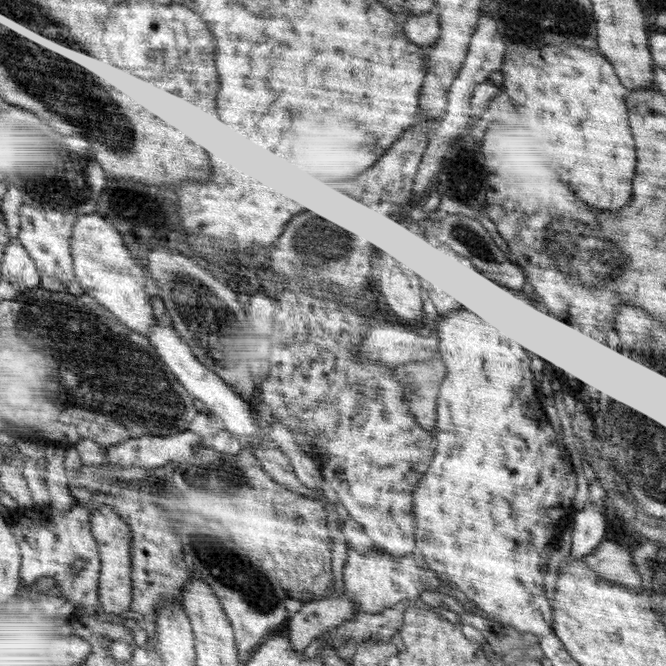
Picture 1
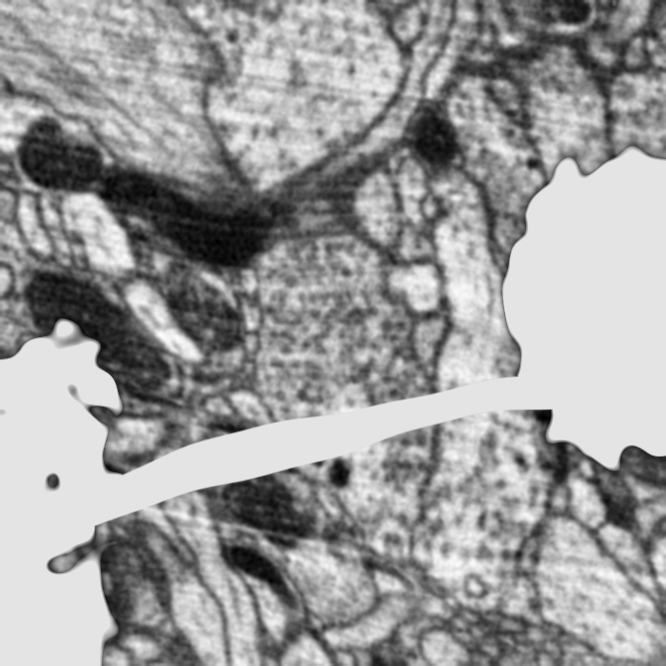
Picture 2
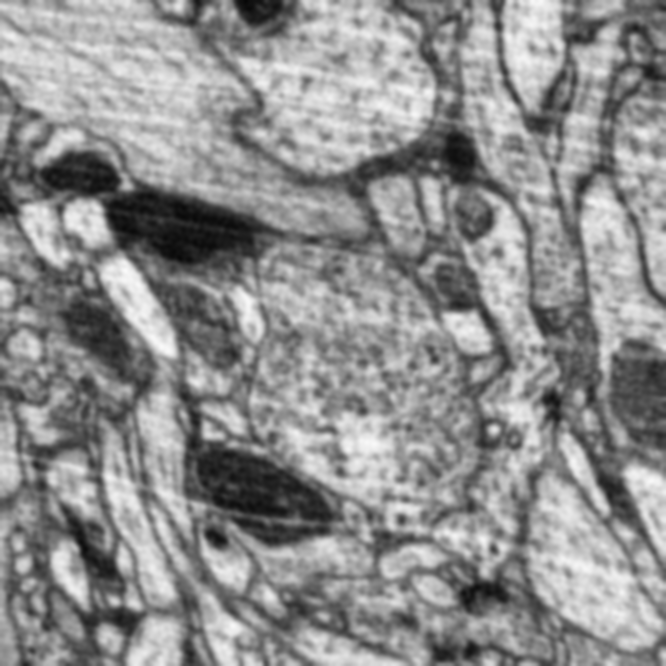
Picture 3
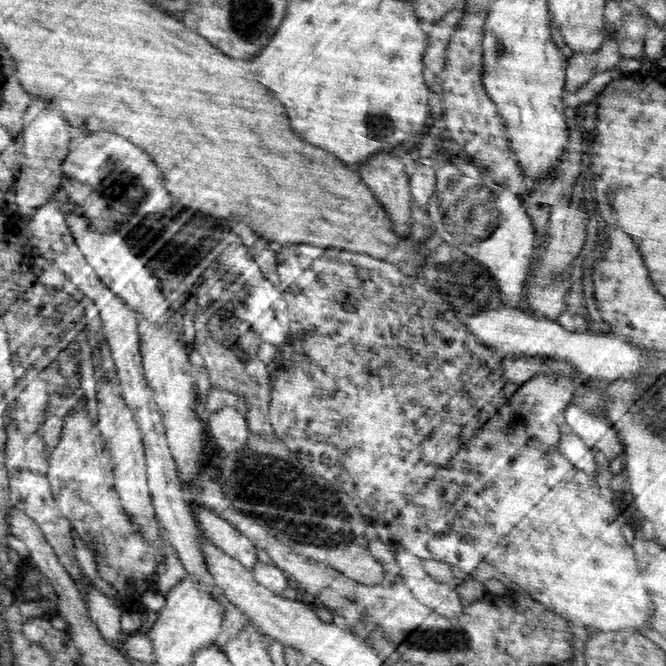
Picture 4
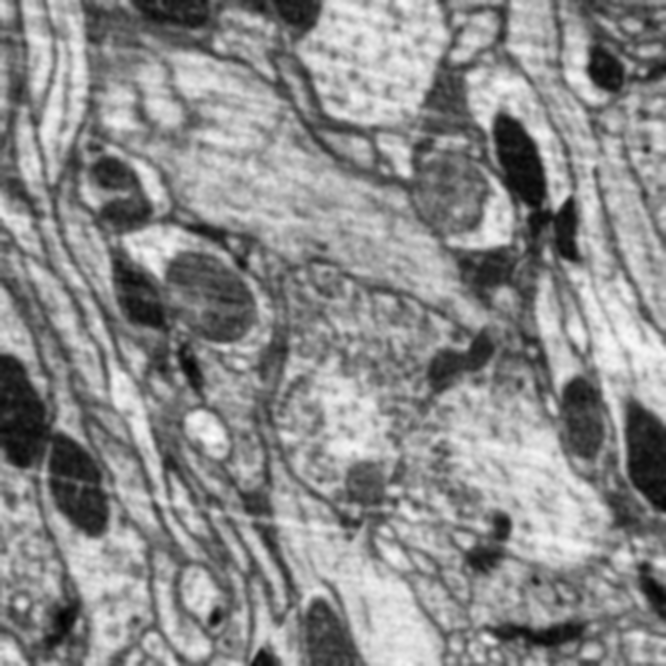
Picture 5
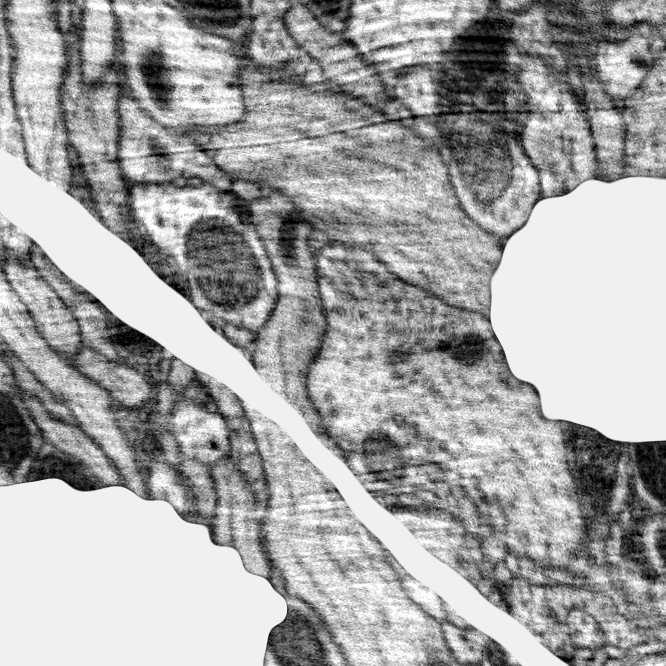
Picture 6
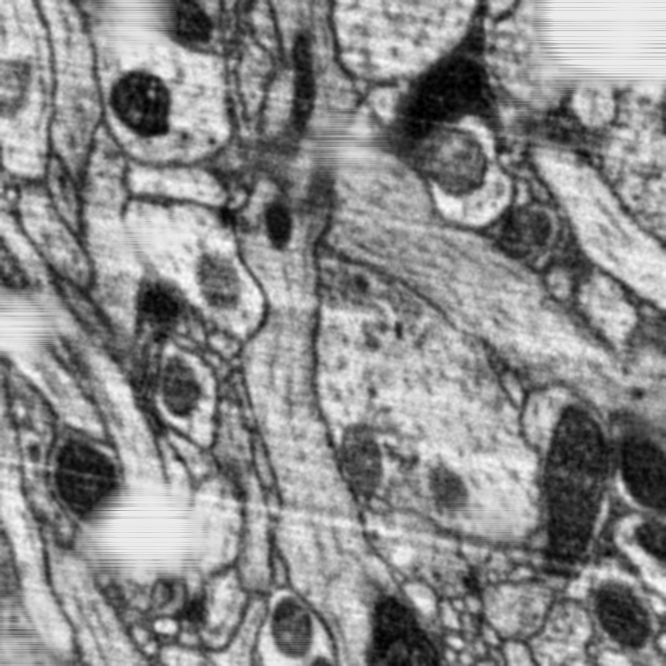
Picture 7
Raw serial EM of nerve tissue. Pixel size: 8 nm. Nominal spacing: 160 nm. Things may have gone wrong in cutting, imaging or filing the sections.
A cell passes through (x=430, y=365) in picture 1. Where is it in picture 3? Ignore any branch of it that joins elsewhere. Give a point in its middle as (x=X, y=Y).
(x=481, y=370)

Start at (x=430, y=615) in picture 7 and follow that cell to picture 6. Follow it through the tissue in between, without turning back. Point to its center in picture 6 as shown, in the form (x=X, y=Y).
(x=423, y=593)

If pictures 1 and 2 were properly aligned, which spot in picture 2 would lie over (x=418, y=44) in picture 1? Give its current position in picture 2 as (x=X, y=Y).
(x=388, y=37)

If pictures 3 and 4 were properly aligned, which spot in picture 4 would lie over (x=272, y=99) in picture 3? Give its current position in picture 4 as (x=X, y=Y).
(x=287, y=110)

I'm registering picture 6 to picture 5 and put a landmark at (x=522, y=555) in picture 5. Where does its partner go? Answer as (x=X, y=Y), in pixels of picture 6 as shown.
(x=539, y=577)

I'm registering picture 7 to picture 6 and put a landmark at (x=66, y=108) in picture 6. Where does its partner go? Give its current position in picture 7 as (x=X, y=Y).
(x=49, y=138)

